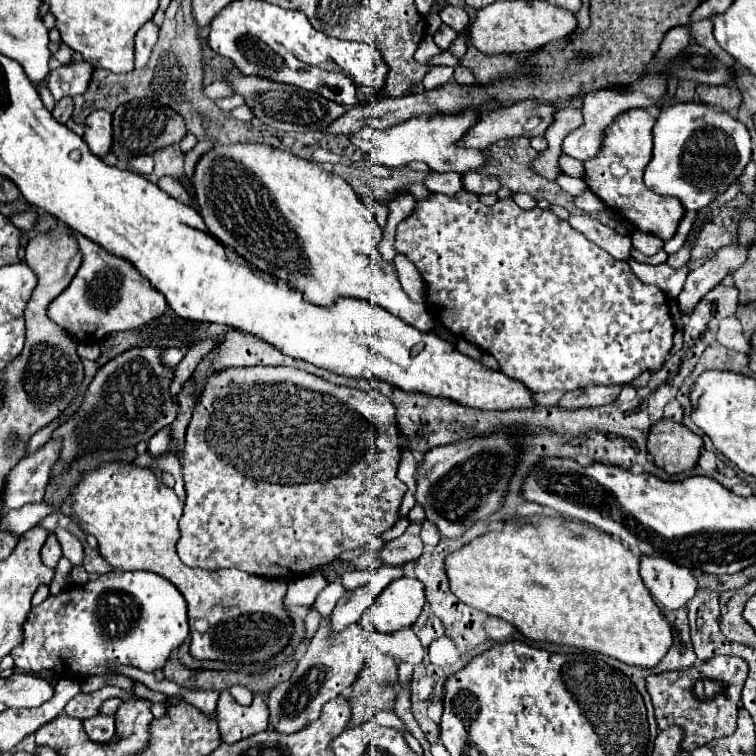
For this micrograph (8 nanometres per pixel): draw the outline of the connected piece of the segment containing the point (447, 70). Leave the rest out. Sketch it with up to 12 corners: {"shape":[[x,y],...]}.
{"shape":[[432,68],[424,76],[426,90],[438,88],[452,81],[454,68]]}

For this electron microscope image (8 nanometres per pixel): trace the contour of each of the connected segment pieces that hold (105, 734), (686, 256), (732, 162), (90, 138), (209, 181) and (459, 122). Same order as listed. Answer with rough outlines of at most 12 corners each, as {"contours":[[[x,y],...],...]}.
{"contours":[[[99,714],[85,719],[90,740],[108,742],[115,734],[113,716]],[[682,246],[668,256],[670,268],[686,266],[690,260],[690,246]],[[702,102],[656,120],[644,184],[698,212],[750,162],[742,122]],[[112,114],[86,118],[84,142],[96,156],[110,152]],[[264,144],[218,146],[210,234],[306,302],[364,298],[420,332],[350,184]],[[414,116],[388,130],[362,128],[350,142],[400,168],[466,174],[486,152],[454,148],[478,120]]]}

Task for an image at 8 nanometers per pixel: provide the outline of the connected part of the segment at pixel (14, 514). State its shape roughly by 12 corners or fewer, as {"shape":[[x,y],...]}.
{"shape":[[26,504],[4,514],[2,528],[24,534],[34,528],[52,508]]}

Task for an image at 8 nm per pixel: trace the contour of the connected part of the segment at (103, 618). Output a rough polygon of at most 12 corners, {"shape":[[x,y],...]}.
{"shape":[[110,572],[34,606],[20,672],[162,670],[186,600],[150,572]]}

